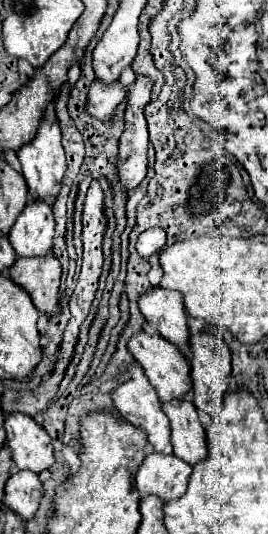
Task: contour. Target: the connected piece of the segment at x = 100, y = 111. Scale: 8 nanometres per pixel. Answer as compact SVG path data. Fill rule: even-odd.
M94 82L90 86L88 92L88 100L86 100L86 112L92 118L98 118L102 122L110 122L118 104L126 98L120 82L118 84L110 84L110 88Z

